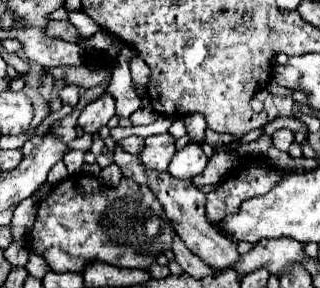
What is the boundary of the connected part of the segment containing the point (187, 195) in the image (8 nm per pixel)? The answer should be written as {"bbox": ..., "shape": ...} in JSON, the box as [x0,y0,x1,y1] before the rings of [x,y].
{"bbox":[115,146,239,270],"shape":[[[121,146],[115,148],[115,164],[121,168],[123,176],[145,184],[153,190],[153,194],[157,196],[157,200],[163,204],[167,218],[173,222],[175,232],[181,236],[181,240],[185,242],[185,246],[197,254],[199,258],[203,258],[209,266],[213,266],[215,270],[227,268],[229,264],[237,262],[239,252],[237,246],[233,242],[229,242],[225,236],[221,236],[215,226],[205,218],[205,194],[197,190],[197,186],[191,180],[177,180],[175,176],[169,176],[169,172],[149,172],[145,168],[145,164],[139,162],[139,158],[135,160],[133,154],[125,152]]]}

